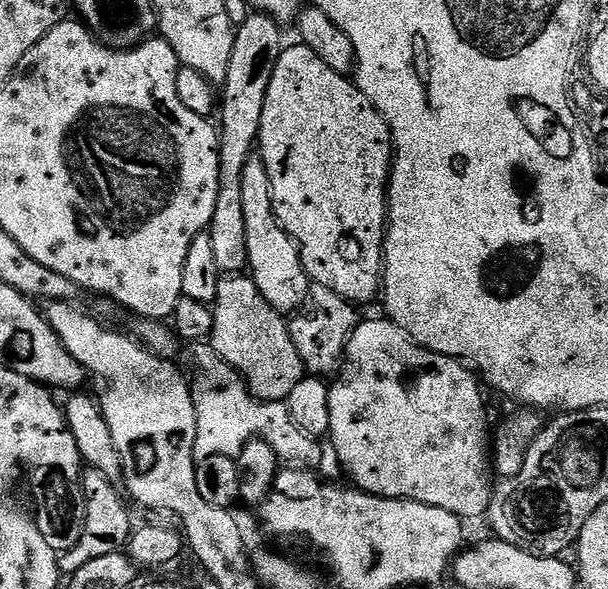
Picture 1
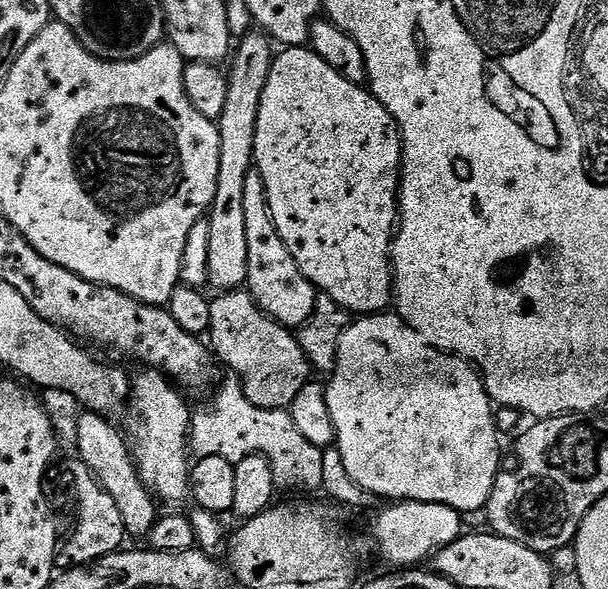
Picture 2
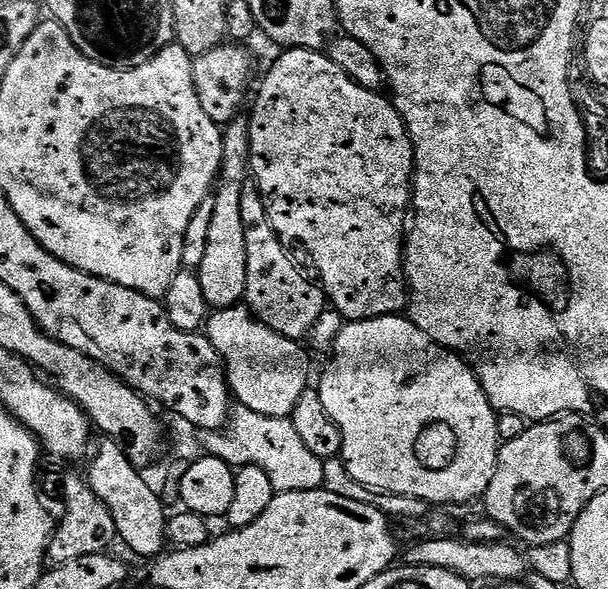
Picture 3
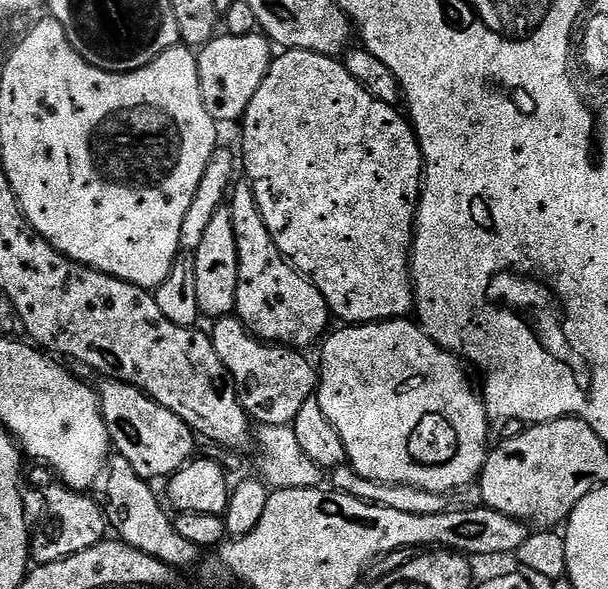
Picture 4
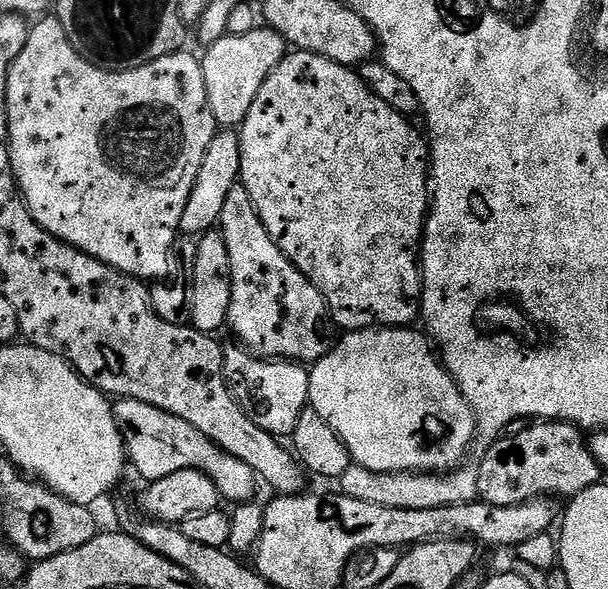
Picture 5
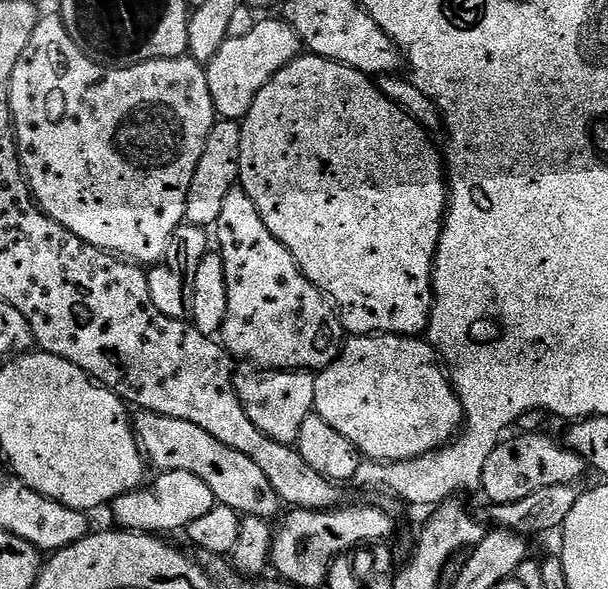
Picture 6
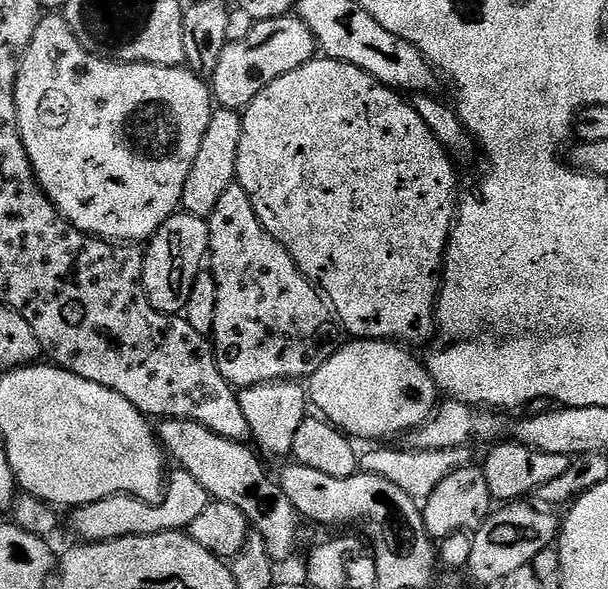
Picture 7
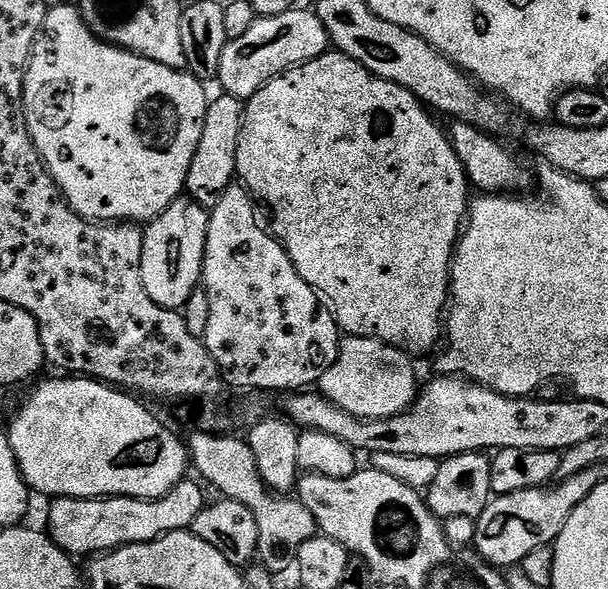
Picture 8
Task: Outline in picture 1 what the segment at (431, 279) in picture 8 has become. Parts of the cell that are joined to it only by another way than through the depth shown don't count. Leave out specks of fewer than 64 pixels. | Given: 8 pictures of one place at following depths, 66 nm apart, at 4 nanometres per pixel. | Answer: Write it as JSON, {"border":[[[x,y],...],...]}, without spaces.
{"border":[[[296,42],[293,48],[285,47],[278,58],[278,66],[274,66],[274,78],[270,78],[270,90],[266,90],[266,106],[262,106],[262,122],[260,123],[260,139],[258,155],[266,166],[266,174],[270,178],[270,194],[274,202],[274,214],[281,226],[292,235],[298,247],[302,266],[306,270],[312,284],[321,284],[329,290],[334,290],[342,299],[355,306],[368,304],[379,297],[382,292],[382,277],[384,274],[384,233],[388,227],[388,177],[392,175],[392,135],[390,126],[382,114],[362,94],[362,90],[345,73],[330,70],[314,50]]]}

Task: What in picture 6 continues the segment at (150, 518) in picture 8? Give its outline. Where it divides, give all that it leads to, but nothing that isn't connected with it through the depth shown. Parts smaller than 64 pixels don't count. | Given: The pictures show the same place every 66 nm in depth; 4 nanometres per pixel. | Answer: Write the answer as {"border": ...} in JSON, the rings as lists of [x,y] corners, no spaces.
{"border":[[[186,470],[162,472],[156,479],[160,480],[112,501],[110,511],[121,529],[145,534],[166,534],[164,532],[176,532],[179,528],[180,531],[187,530],[191,524],[198,522],[198,518],[210,514],[210,510],[217,505],[210,486],[206,486],[206,482],[195,474],[186,474]]]}

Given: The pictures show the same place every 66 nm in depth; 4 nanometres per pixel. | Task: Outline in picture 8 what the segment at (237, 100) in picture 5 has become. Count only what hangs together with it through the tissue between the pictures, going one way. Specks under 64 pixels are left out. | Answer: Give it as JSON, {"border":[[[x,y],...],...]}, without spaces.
{"border":[[[293,10],[281,16],[258,18],[242,34],[242,38],[229,40],[222,50],[218,84],[230,96],[247,101],[262,86],[266,86],[275,76],[281,76],[299,64],[305,64],[329,51],[330,41],[324,24],[316,17],[315,11]]]}

